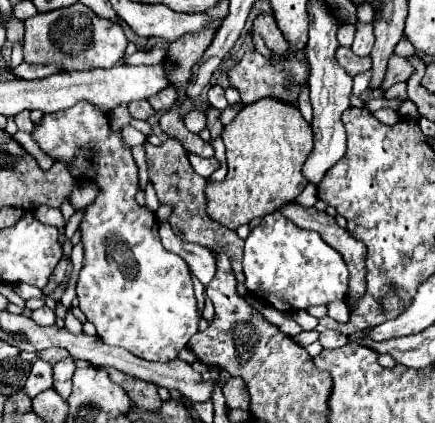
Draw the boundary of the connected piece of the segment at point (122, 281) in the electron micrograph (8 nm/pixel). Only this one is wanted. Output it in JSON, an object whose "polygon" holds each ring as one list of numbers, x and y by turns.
{"polygon":[[79,102,73,108,61,110,57,114,45,114,43,122,35,126,33,138,53,160,61,158,67,161,71,167,69,172,75,178,85,178,101,188,95,202,85,208,85,218,79,226,85,248,85,262,77,280,81,312,91,324,95,324,97,336,103,342,109,342,109,346,121,346,149,362,171,362,187,346,191,336,199,332,201,314,197,310,197,298,193,294,187,262,161,246,155,214,135,202,139,178,131,150,123,146,121,134,111,130,107,118,87,102]]}

